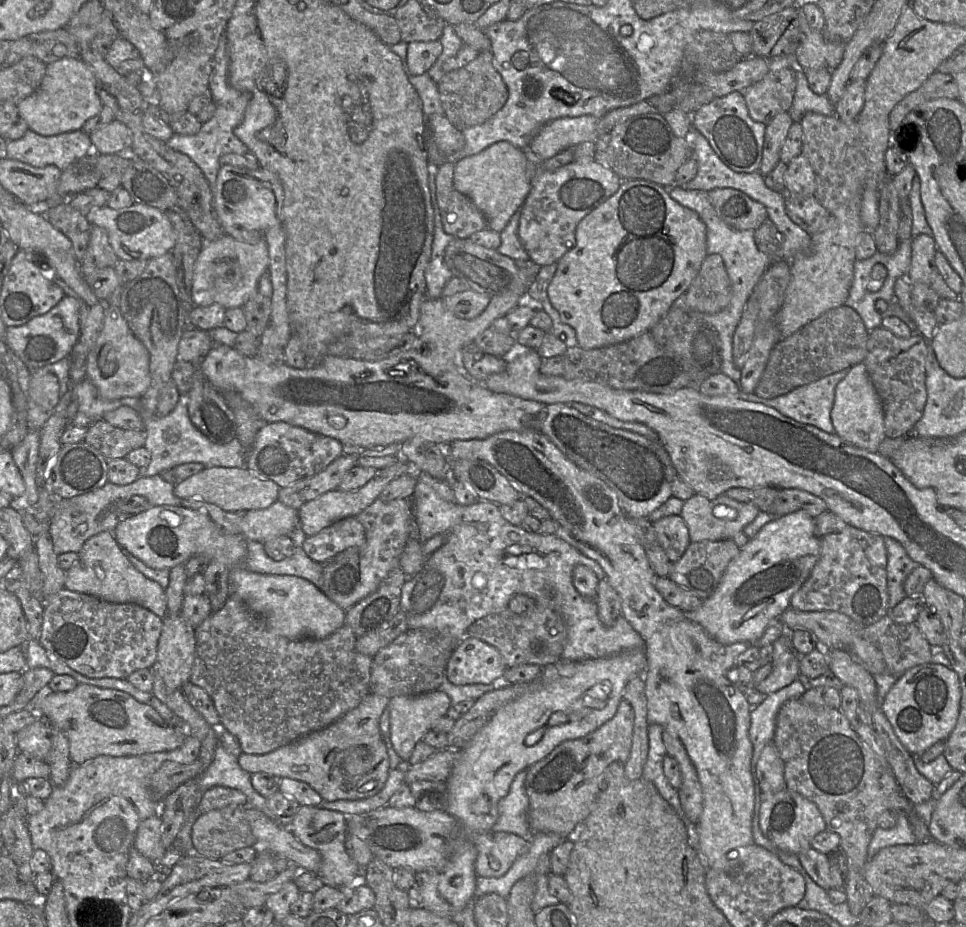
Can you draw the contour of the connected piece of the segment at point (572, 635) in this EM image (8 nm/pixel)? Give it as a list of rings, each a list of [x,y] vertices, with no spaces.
[[[417,480],[416,486],[414,488],[414,492],[411,498],[411,506],[413,517],[415,519],[415,532],[417,529],[417,539],[419,539],[421,542],[424,542],[438,534],[441,534],[446,537],[446,541],[439,549],[437,549],[426,558],[422,569],[417,574],[408,577],[401,588],[400,610],[406,616],[408,630],[434,630],[446,635],[450,635],[456,642],[459,642],[466,637],[467,629],[475,621],[508,608],[509,602],[513,596],[517,594],[524,594],[534,599],[538,605],[553,609],[562,616],[567,628],[567,638],[562,653],[562,659],[564,661],[598,659],[635,649],[644,650],[644,641],[642,637],[622,615],[620,615],[615,623],[610,627],[604,626],[600,622],[595,599],[586,598],[578,593],[578,591],[573,586],[572,573],[576,565],[587,566],[590,570],[593,571],[599,581],[605,578],[605,573],[595,560],[592,560],[583,555],[575,547],[559,538],[556,534],[540,534],[538,532],[529,533],[523,530],[520,525],[513,525],[509,523],[501,515],[499,506],[493,502],[477,500],[474,504],[463,506],[456,503],[455,501],[446,501],[439,497],[438,494],[430,486],[420,480]]]

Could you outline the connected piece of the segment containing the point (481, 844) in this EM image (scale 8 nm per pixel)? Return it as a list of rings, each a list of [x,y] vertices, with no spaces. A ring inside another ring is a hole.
[[[493,830],[470,835],[470,838],[478,850],[475,871],[481,877],[501,877],[506,874],[530,844],[516,834]]]

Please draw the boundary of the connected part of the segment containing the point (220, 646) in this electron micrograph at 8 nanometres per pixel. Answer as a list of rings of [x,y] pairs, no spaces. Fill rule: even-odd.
[[[232,592],[223,607],[218,611],[212,612],[194,631],[196,651],[189,682],[201,687],[211,697],[220,717],[222,729],[226,729],[237,738],[243,753],[255,755],[266,754],[312,732],[324,729],[356,708],[364,697],[370,693],[369,682],[372,658],[356,650],[356,641],[358,638],[347,625],[343,625],[324,639],[306,638],[290,640],[272,632],[265,624],[264,619],[252,613],[240,596]]]

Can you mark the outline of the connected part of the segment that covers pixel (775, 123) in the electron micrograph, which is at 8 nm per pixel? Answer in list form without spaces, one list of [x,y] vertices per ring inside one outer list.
[[[789,111],[777,114],[766,125],[762,160],[759,169],[763,177],[768,175],[781,160],[780,150],[792,123],[793,119]]]

